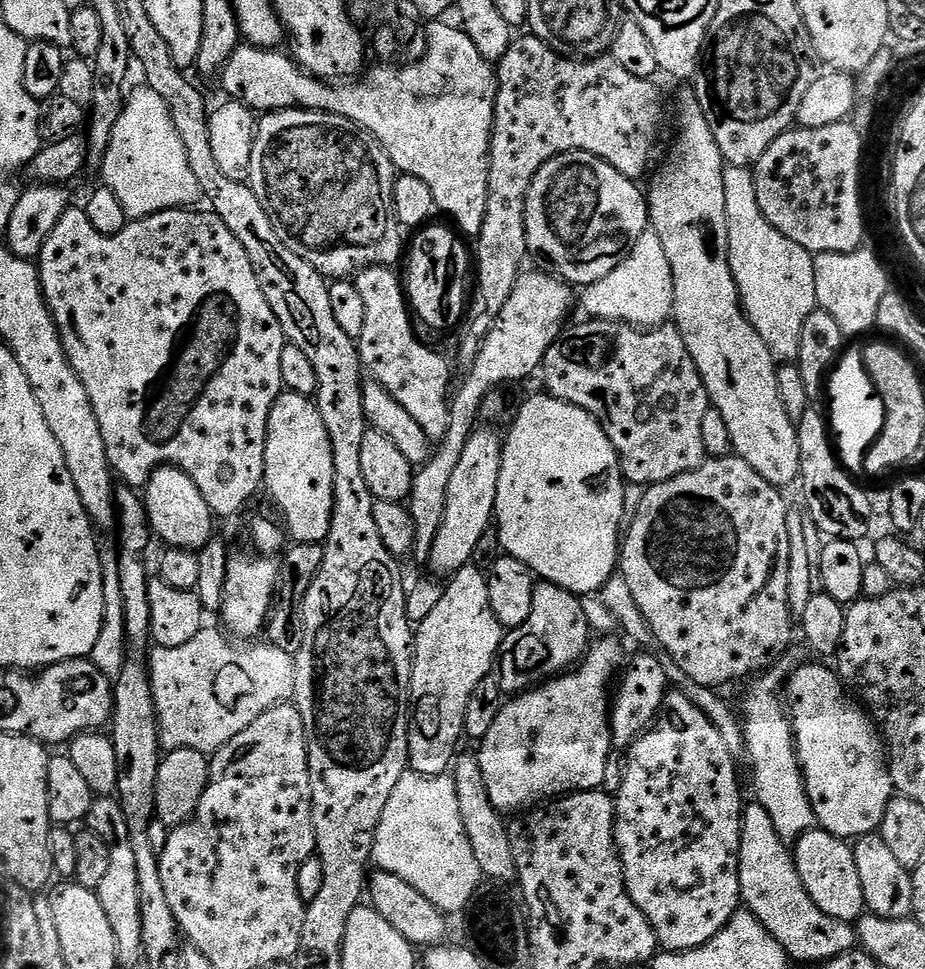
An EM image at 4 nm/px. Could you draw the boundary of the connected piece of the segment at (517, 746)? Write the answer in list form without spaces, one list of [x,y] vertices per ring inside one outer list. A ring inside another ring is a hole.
[[[600,640],[597,644],[595,641],[589,647],[588,651],[584,653],[584,658],[578,666],[535,688],[529,688],[526,692],[513,695],[509,699],[512,701],[509,704],[507,701],[501,707],[498,718],[494,718],[494,726],[490,726],[490,734],[486,734],[486,738],[479,741],[478,744],[478,748],[480,748],[478,749],[478,755],[480,757],[480,765],[482,766],[482,778],[486,778],[486,790],[490,793],[490,802],[494,802],[494,806],[500,813],[509,814],[508,812],[512,812],[511,814],[516,814],[521,810],[528,810],[533,806],[543,805],[545,802],[551,802],[561,796],[566,796],[574,792],[591,792],[603,785],[600,783],[608,776],[608,755],[611,754],[612,748],[614,749],[612,718],[610,715],[610,689],[613,687],[614,677],[621,671],[625,660],[624,648],[618,641]]]

